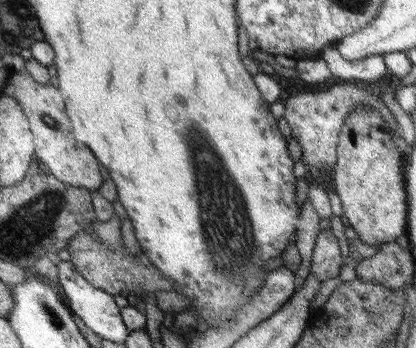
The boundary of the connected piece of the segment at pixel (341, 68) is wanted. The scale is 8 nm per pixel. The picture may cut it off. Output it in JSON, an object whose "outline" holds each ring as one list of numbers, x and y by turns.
{"outline":[[336,44,326,45,322,49,321,59,342,82,362,81,375,86,388,70,384,65,383,55,372,54,368,58,348,62,340,56]]}

